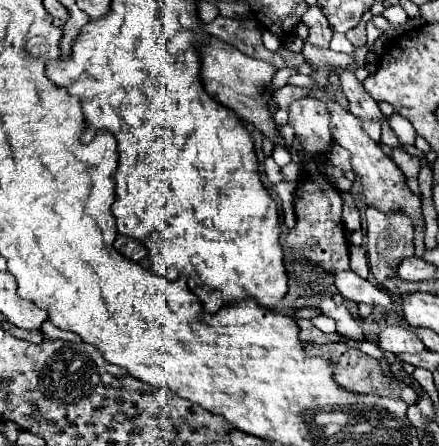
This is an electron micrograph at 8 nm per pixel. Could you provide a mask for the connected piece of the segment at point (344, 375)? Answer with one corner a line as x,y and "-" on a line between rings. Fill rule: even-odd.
307,343
305,351
307,351
309,357
321,357
321,359
329,359
329,361
337,363
337,367
335,367
335,381
339,385
351,389
351,391
373,393
373,395
397,395
397,397
407,399
409,405
413,405
417,401
417,393
409,385
405,385
401,379
395,379
395,377
389,377
389,375
383,373
379,359
369,357
363,351
359,351
359,349
341,347
341,345
345,345
345,343
325,343
325,345

